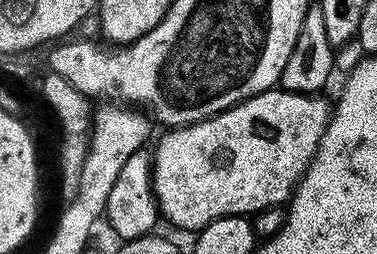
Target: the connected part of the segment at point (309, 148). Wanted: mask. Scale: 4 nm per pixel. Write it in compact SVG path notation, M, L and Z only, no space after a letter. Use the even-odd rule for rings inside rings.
M274 86L197 124L169 128L157 149L151 152L153 195L157 197L160 215L164 219L166 216L175 227L186 228L193 234L224 216L248 217L265 208L284 205L309 168L329 125L331 104L323 97L321 94L286 92L284 88Z

